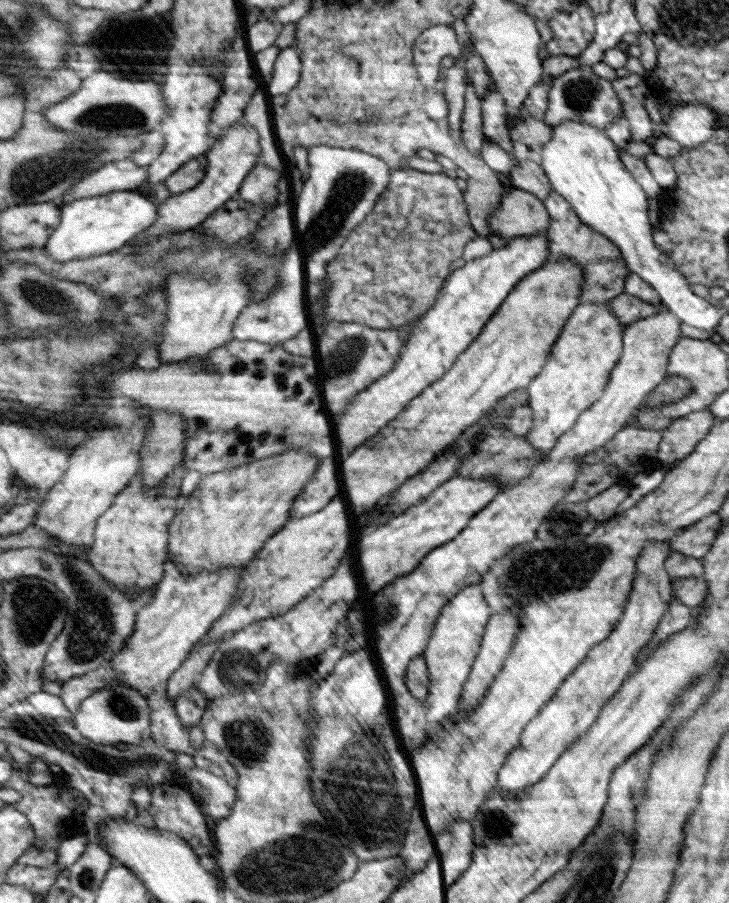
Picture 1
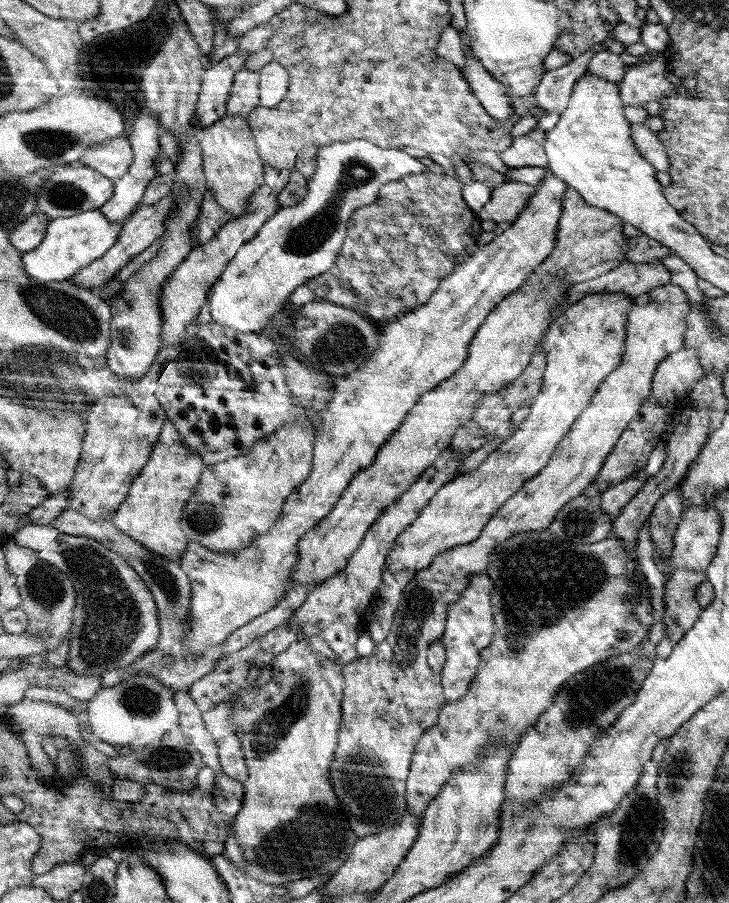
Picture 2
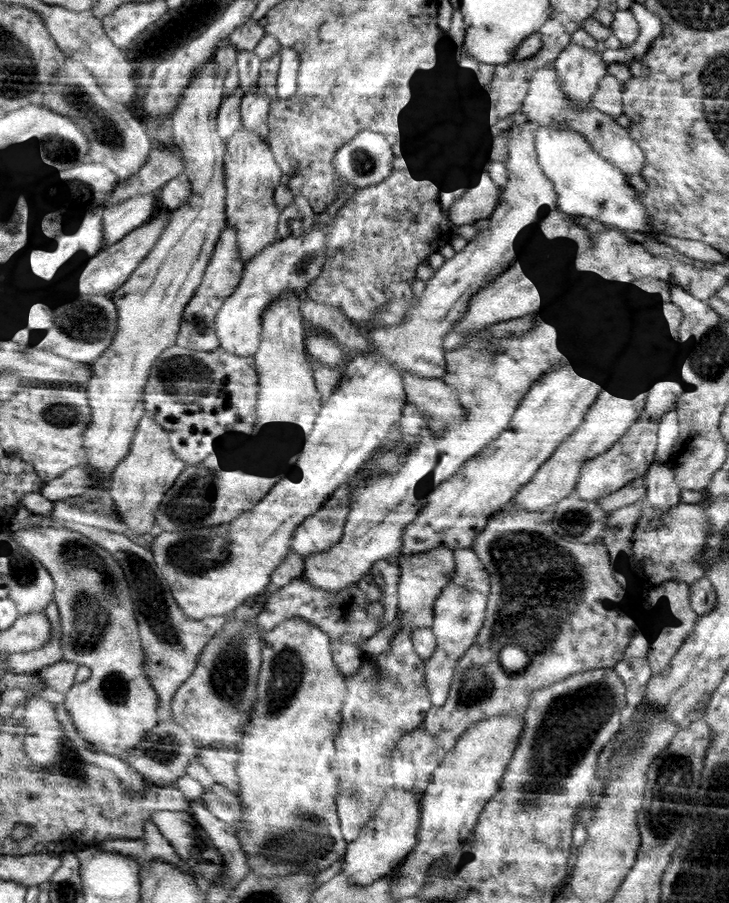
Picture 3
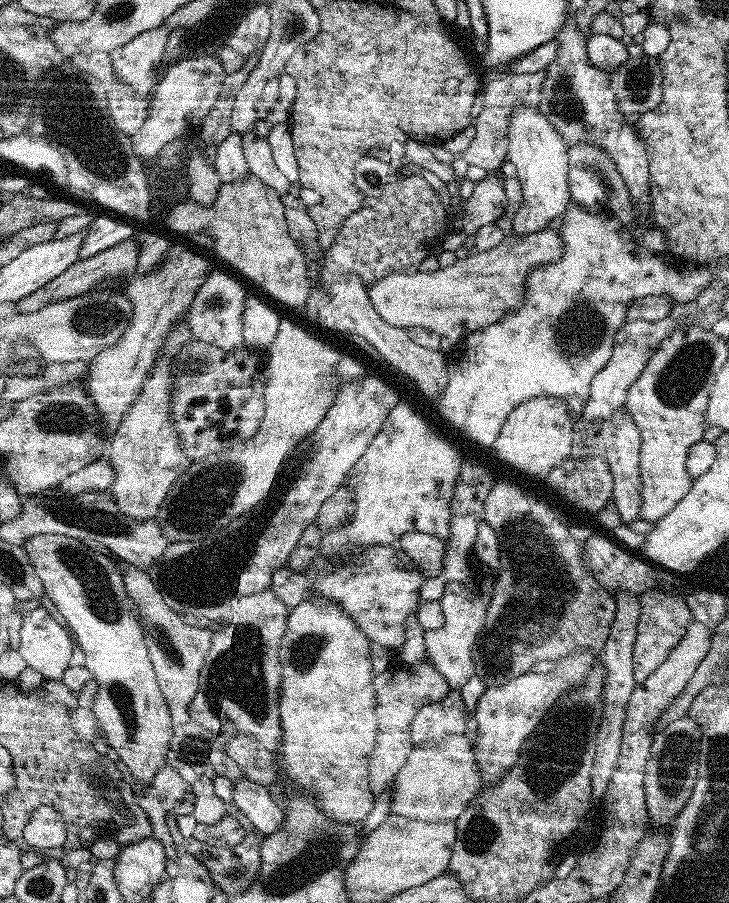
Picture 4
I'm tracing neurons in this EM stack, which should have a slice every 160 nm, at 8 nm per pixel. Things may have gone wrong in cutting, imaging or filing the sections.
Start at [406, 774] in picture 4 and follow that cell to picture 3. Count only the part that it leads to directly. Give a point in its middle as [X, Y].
[380, 848]

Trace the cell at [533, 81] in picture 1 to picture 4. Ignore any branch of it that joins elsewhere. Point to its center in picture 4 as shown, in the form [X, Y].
[527, 11]

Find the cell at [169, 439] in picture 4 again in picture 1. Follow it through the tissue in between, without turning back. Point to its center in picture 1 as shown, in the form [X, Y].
[131, 541]

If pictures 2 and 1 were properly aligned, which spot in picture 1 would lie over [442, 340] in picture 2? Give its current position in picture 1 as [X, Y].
[435, 348]

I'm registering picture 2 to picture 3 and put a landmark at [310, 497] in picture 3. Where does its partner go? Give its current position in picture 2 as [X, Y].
[329, 496]

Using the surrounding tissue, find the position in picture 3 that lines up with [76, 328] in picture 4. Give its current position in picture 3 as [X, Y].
[81, 328]

